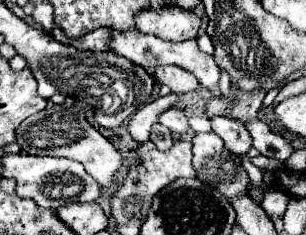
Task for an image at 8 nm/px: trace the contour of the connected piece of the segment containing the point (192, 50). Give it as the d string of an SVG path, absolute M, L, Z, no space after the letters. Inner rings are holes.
M111 29L109 49L111 49L115 55L119 55L119 57L129 59L131 63L137 63L137 65L143 67L145 71L153 71L157 65L177 65L177 67L183 67L183 69L187 69L189 73L193 73L193 75L197 77L199 85L203 85L203 87L213 87L213 85L217 85L217 81L219 81L219 67L217 67L217 63L213 61L211 55L203 53L203 51L197 47L197 41L195 41L195 39L187 39L187 41L173 43L173 41L159 39L159 37L155 37L155 35L139 33L137 29L129 29L129 31Z

